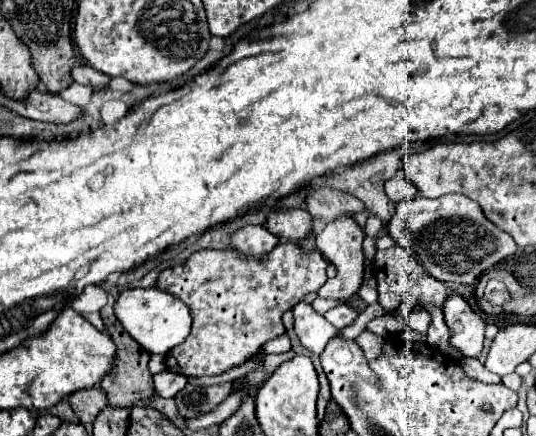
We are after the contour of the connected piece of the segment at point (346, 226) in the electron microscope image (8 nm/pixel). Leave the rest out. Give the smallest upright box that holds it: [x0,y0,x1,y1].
[316,215,366,301]

